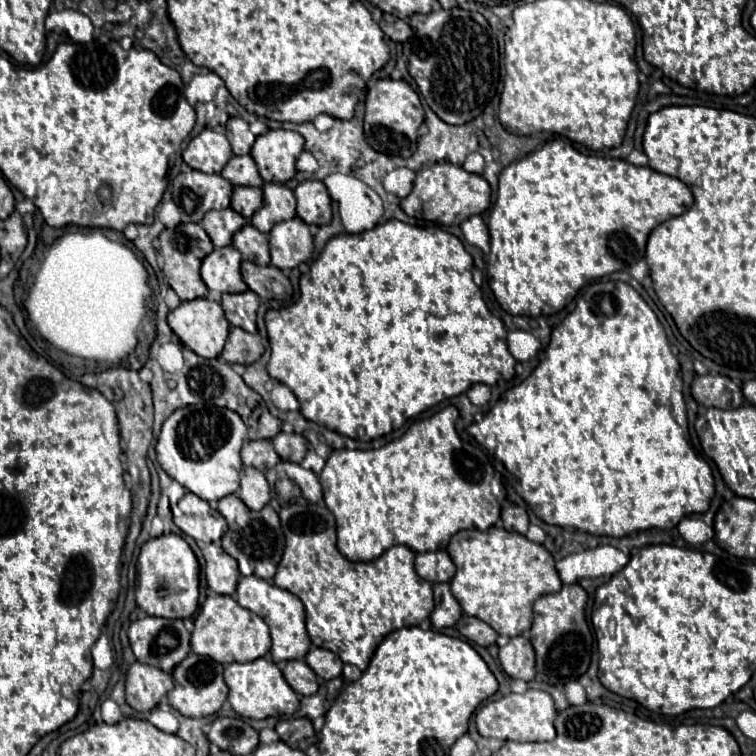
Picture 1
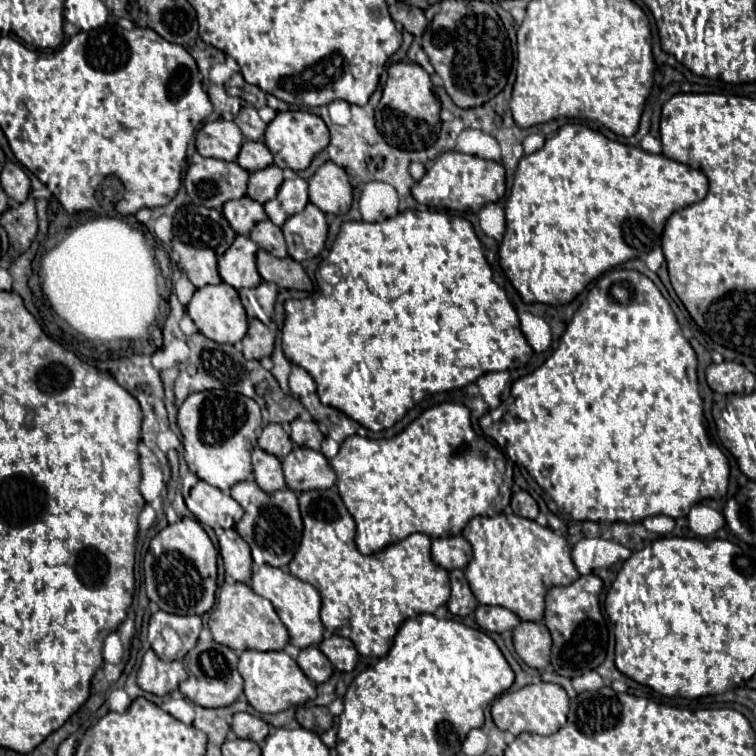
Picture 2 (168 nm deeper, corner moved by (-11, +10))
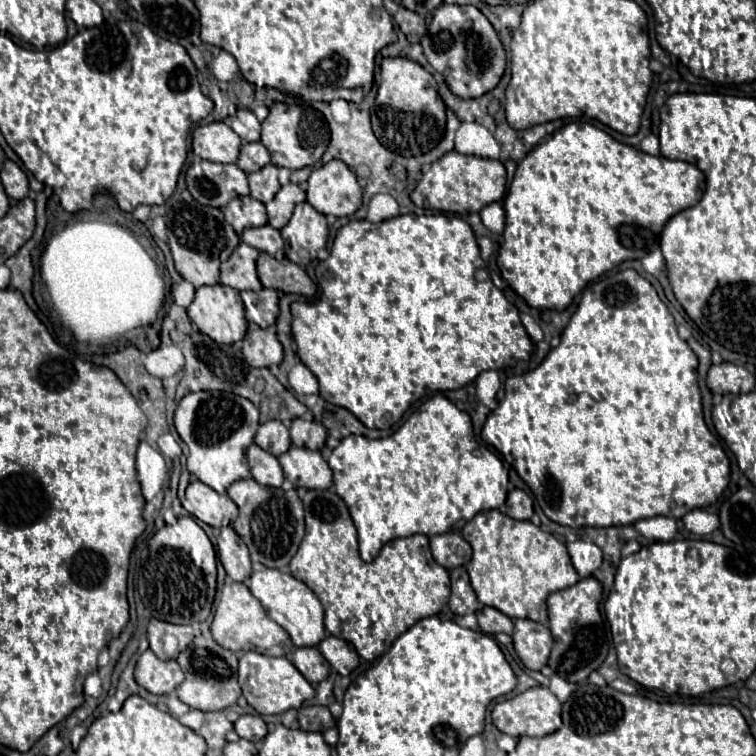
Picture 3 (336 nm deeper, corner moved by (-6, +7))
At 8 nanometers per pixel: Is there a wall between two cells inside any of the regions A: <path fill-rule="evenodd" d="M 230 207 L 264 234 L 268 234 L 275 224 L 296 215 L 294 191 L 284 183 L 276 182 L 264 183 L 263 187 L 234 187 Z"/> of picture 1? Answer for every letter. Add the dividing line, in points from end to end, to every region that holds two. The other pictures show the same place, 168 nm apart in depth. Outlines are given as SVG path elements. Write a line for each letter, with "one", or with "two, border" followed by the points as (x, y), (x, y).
A: two, border (262, 187), (262, 206), (249, 219)

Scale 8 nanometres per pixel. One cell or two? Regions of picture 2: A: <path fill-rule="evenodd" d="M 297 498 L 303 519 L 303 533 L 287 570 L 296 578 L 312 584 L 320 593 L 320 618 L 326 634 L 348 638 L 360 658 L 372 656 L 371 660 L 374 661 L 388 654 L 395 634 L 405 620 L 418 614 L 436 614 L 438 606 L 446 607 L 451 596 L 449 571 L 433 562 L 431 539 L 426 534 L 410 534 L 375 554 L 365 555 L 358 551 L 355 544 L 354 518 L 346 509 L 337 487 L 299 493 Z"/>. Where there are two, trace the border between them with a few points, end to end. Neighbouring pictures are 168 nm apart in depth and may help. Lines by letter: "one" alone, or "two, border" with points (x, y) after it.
A: one

